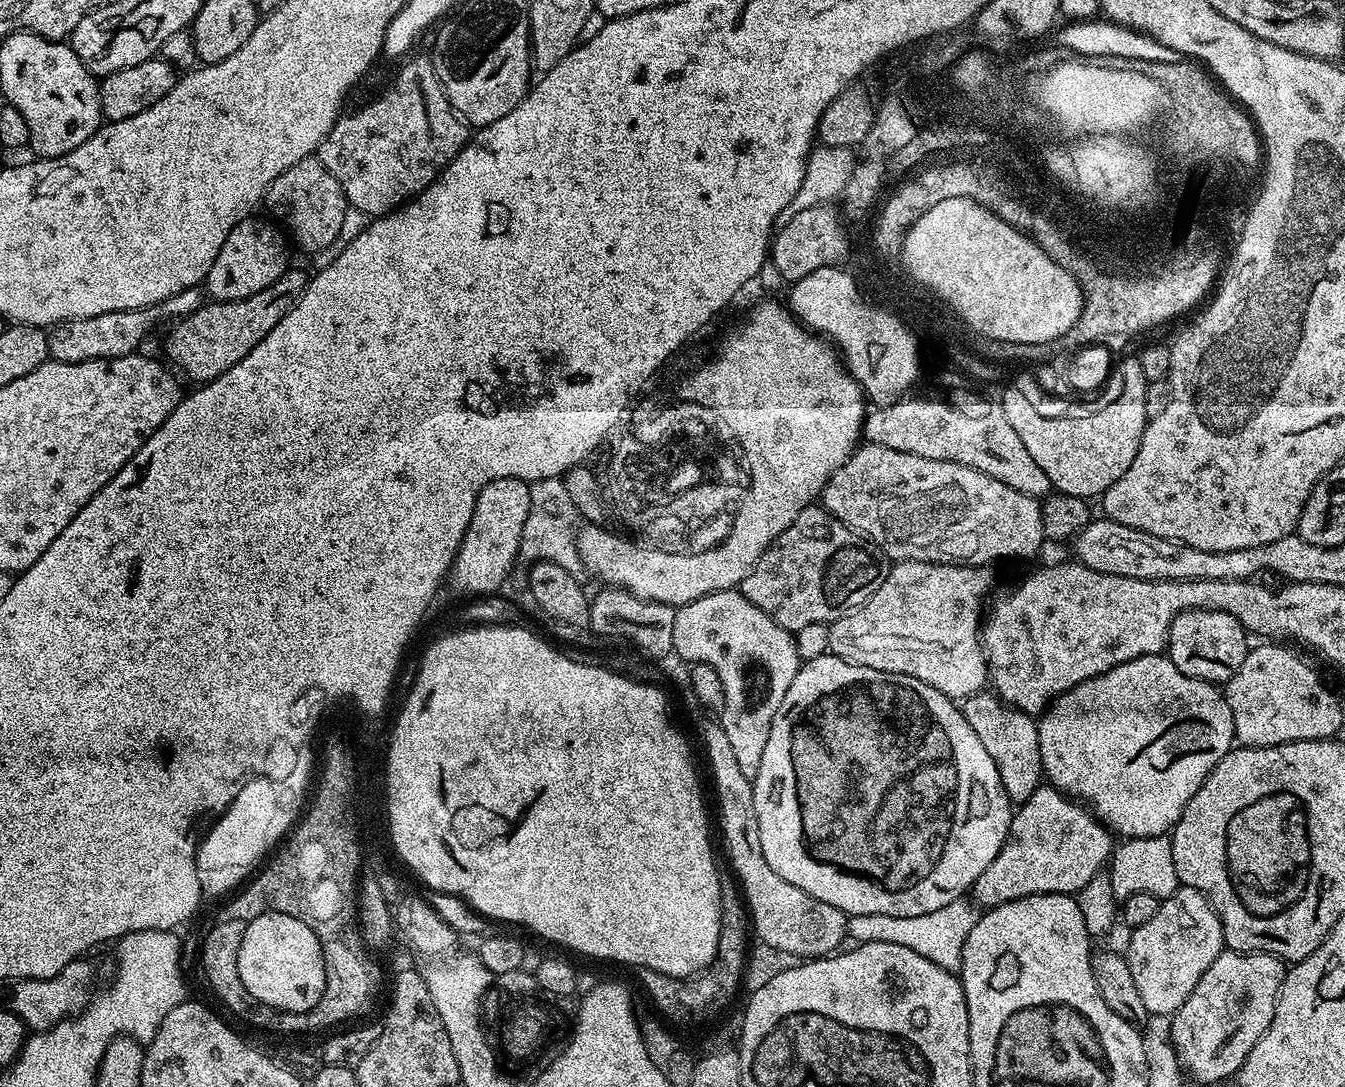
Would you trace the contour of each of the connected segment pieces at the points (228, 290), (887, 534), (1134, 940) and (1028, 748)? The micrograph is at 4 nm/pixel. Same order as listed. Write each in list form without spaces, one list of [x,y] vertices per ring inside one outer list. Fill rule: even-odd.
[[[255,219],[238,222],[238,226],[230,230],[230,238],[222,242],[222,250],[218,250],[218,258],[214,258],[214,266],[210,266],[206,281],[206,292],[208,288],[209,294],[212,295],[209,297],[213,301],[250,298],[250,294],[266,290],[270,282],[278,282],[280,275],[288,271],[290,261],[284,253],[285,237],[281,229],[275,223],[272,225],[264,220]]]
[[[861,443],[852,457],[824,483],[822,507],[832,516],[837,516],[848,528],[854,528],[861,536],[873,540],[888,557],[889,561],[917,560],[931,564],[966,564],[969,566],[992,566],[995,560],[1012,560],[1015,556],[1032,556],[1046,544],[1042,526],[1041,501],[1035,496],[1027,496],[1014,486],[1006,486],[1006,482],[998,482],[998,478],[990,478],[990,474],[982,474],[970,466],[962,466],[949,460],[931,460],[918,458],[918,454],[902,454],[902,450],[890,450],[886,446]]]
[[[1183,886],[1177,888],[1176,893],[1167,898],[1161,899],[1158,914],[1146,922],[1146,926],[1138,926],[1131,929],[1128,940],[1128,965],[1130,974],[1138,986],[1138,994],[1142,997],[1142,1003],[1146,1005],[1146,1010],[1153,1016],[1171,1017],[1190,998],[1194,986],[1206,974],[1210,962],[1218,958],[1221,952],[1225,951],[1224,931],[1220,925],[1220,919],[1216,917],[1216,912],[1212,908],[1212,903],[1204,895],[1193,888]]]
[[[988,690],[975,692],[963,701],[962,711],[966,722],[970,722],[970,730],[974,730],[974,734],[978,734],[982,741],[982,746],[986,746],[986,754],[994,758],[994,766],[1009,801],[1016,806],[1024,804],[1026,798],[1030,798],[1030,794],[1034,794],[1034,790],[1042,784],[1044,767],[1038,746],[1037,721],[1027,712],[1011,708]]]

